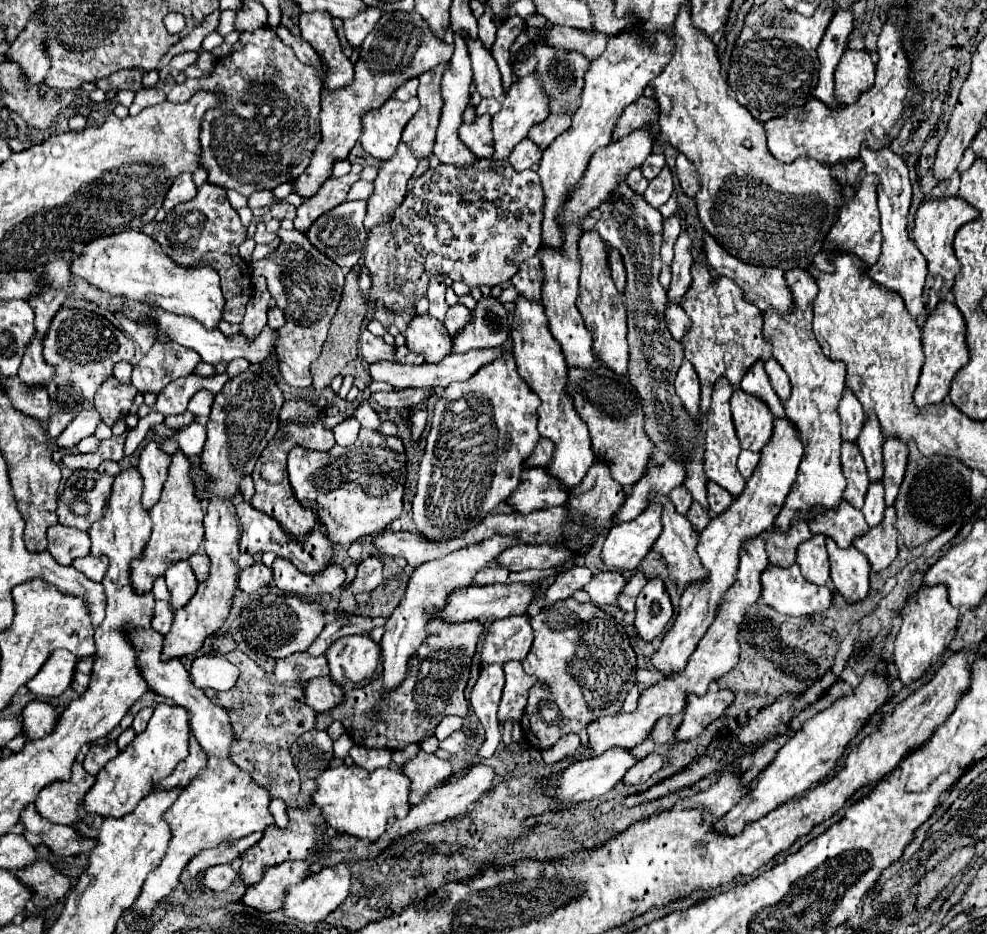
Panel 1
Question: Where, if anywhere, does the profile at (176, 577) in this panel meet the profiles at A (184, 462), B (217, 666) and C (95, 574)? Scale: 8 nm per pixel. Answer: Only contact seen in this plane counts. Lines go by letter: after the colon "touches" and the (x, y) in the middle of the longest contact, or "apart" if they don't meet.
A: touches (173, 563)
B: apart
C: apart

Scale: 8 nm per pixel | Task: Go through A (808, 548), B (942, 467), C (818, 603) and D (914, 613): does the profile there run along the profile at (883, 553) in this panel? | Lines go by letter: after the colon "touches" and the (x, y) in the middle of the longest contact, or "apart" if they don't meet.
A: apart
B: touches (895, 522)
C: apart
D: apart

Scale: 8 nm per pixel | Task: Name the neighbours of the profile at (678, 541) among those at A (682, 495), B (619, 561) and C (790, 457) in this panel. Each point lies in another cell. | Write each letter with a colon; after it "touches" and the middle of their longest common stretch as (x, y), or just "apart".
A: touches (675, 507)
B: touches (660, 520)
C: touches (700, 563)

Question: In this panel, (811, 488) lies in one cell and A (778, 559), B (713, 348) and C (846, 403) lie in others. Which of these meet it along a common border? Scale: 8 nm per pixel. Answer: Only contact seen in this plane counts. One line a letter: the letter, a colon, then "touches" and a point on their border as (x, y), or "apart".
A: touches (790, 521)
B: touches (771, 345)
C: touches (838, 414)

